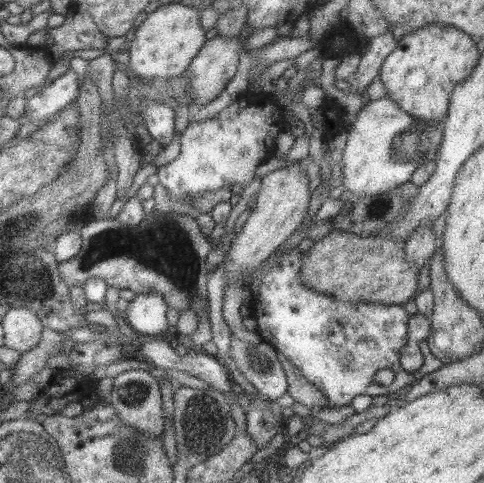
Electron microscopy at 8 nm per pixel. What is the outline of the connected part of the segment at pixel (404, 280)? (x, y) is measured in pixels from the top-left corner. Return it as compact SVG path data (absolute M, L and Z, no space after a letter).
M330 231L305 253L299 276L304 285L341 301L402 305L413 298L419 288L417 270L405 256L405 243L389 237L363 238L352 232Z

